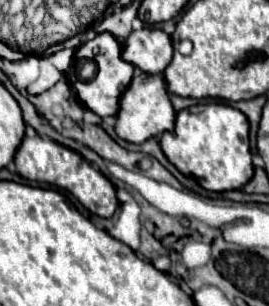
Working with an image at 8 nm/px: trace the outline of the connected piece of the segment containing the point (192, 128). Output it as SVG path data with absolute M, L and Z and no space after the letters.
M197 104L177 112L175 128L165 132L159 140L167 160L185 176L201 180L199 186L211 192L241 190L251 176L251 148L249 122L243 112L227 104Z

